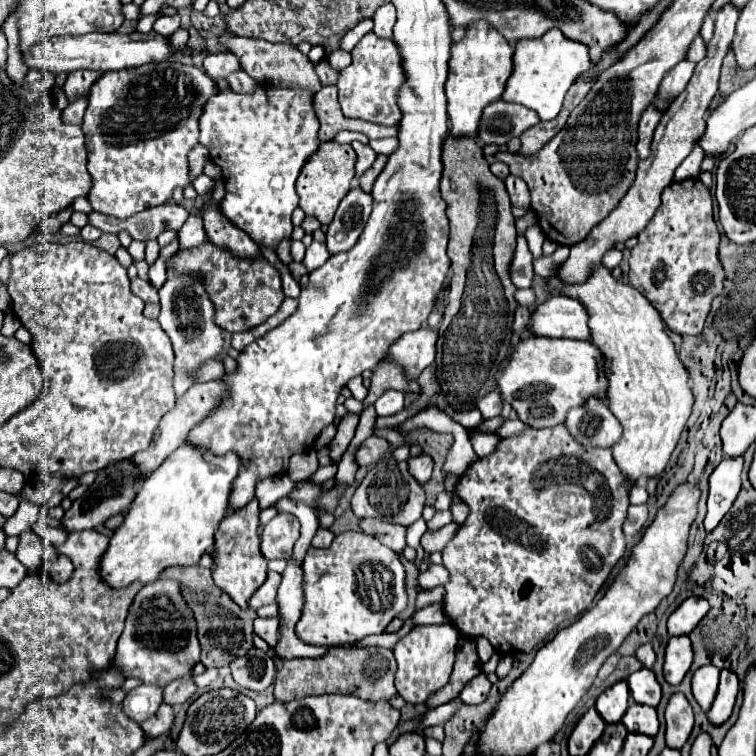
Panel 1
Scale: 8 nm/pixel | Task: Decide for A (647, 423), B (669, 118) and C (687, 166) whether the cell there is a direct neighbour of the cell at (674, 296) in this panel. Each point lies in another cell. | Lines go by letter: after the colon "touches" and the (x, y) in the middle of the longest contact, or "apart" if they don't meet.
A: touches (649, 301)
B: touches (656, 209)
C: touches (684, 179)

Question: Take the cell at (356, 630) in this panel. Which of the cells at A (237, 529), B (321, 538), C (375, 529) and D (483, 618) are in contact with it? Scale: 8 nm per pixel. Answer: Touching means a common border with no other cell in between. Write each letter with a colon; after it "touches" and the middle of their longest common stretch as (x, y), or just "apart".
A: apart
B: touches (324, 547)
C: touches (381, 542)
D: apart

